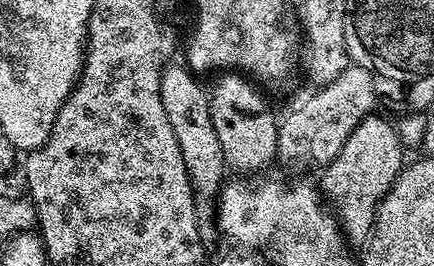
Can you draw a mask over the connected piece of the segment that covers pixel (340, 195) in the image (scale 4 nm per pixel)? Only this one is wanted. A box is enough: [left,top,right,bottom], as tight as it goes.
[321,116,405,247]

